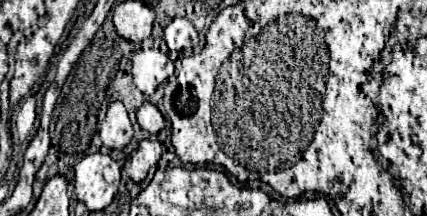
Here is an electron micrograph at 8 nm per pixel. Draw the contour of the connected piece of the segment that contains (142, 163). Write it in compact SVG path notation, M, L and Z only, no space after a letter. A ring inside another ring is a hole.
M142 139L136 147L136 153L126 161L124 171L134 183L140 183L148 175L148 171L158 163L160 155L162 149L156 139Z

